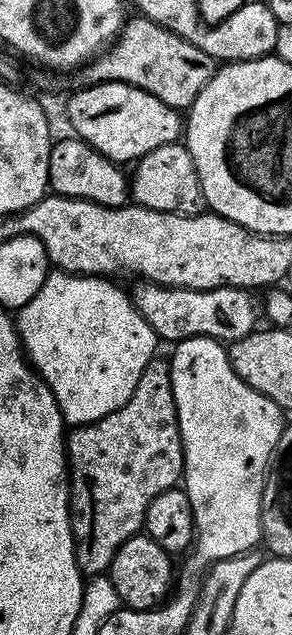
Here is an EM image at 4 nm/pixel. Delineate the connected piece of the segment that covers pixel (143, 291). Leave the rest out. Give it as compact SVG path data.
M149 280L137 284L139 286L132 290L135 308L154 329L155 335L159 339L167 338L170 344L192 336L216 338L223 344L229 344L251 334L260 322L259 307L258 310L254 307L255 295L249 290L236 286L221 286L211 290L176 290L169 286L158 286Z

